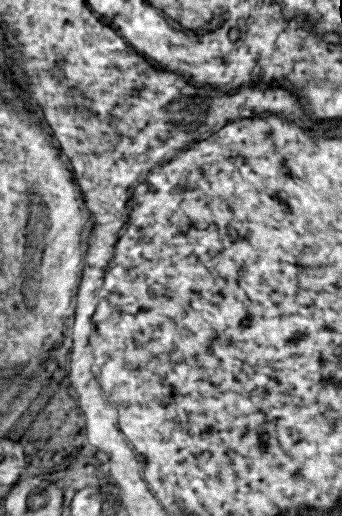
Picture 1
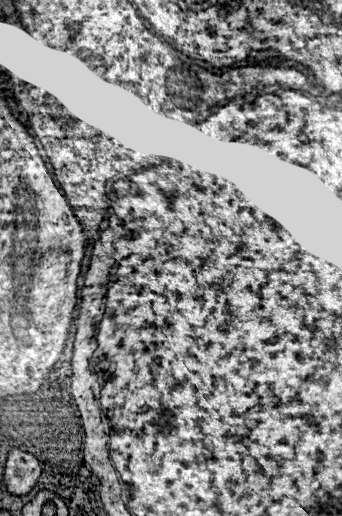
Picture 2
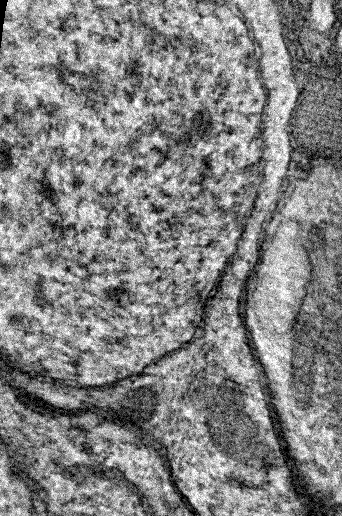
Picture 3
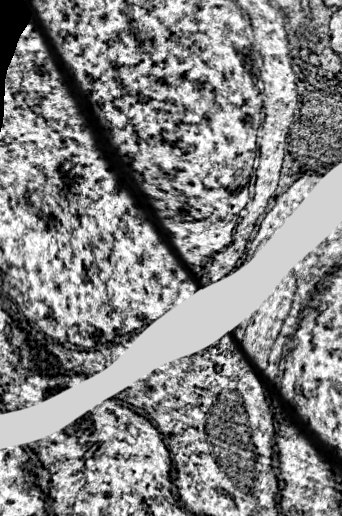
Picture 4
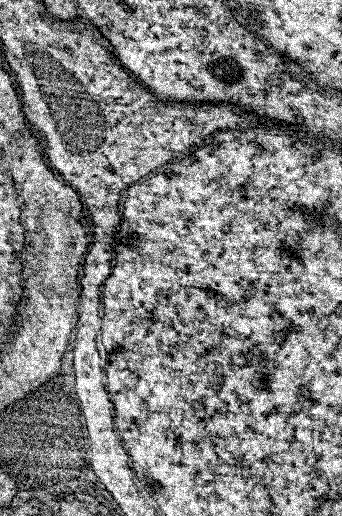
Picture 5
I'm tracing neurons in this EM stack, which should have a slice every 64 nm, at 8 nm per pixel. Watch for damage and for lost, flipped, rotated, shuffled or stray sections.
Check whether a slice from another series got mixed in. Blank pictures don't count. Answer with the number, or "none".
none

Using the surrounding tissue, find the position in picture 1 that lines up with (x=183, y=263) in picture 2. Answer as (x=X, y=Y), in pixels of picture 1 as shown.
(x=194, y=260)

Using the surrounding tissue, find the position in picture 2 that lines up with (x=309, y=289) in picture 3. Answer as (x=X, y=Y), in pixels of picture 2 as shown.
(x=23, y=290)

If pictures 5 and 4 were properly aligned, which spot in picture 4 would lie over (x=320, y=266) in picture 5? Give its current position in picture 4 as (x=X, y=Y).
(x=43, y=157)

